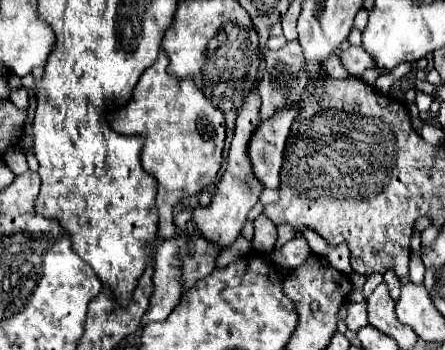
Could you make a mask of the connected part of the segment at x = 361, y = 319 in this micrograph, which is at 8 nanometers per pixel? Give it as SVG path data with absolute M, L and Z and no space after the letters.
M360 301L360 303L350 303L348 307L348 319L346 319L346 325L350 331L358 331L360 327L368 325L368 313L366 313L366 301Z

